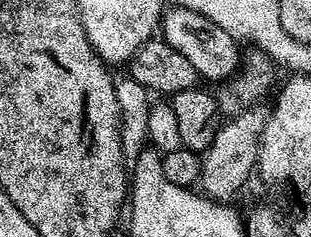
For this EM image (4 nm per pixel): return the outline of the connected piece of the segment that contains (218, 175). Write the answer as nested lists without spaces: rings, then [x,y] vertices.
[[[250,107],[232,119],[227,119],[220,127],[213,138],[213,144],[201,155],[201,176],[199,185],[201,191],[213,201],[228,202],[248,180],[250,174],[253,175],[257,167],[259,144],[262,140],[263,129],[266,127],[267,113],[263,107]]]

